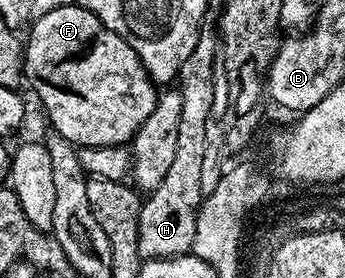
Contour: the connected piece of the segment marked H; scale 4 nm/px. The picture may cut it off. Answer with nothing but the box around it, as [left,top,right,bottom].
[138,26,218,261]

